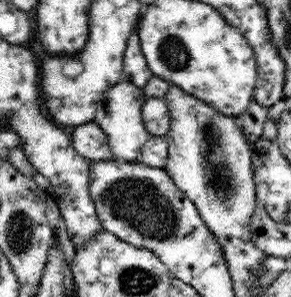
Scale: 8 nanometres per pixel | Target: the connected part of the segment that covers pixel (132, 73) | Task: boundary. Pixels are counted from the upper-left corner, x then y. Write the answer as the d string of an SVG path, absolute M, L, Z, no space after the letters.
M137 23L128 37L126 51L123 57L124 79L133 83L136 87L143 88L148 80L153 76L147 66L146 58L141 50L140 40L138 39Z

